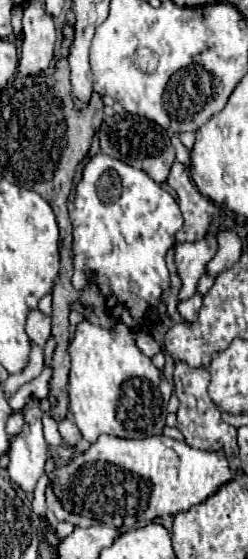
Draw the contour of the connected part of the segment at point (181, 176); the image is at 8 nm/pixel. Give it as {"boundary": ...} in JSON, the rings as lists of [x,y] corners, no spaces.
{"boundary":[[[180,163],[172,165],[166,183],[176,191],[184,215],[184,227],[176,233],[176,241],[186,243],[202,239],[210,225],[210,217],[218,213],[218,207],[198,193],[194,183],[190,181],[186,167],[182,167]]]}

